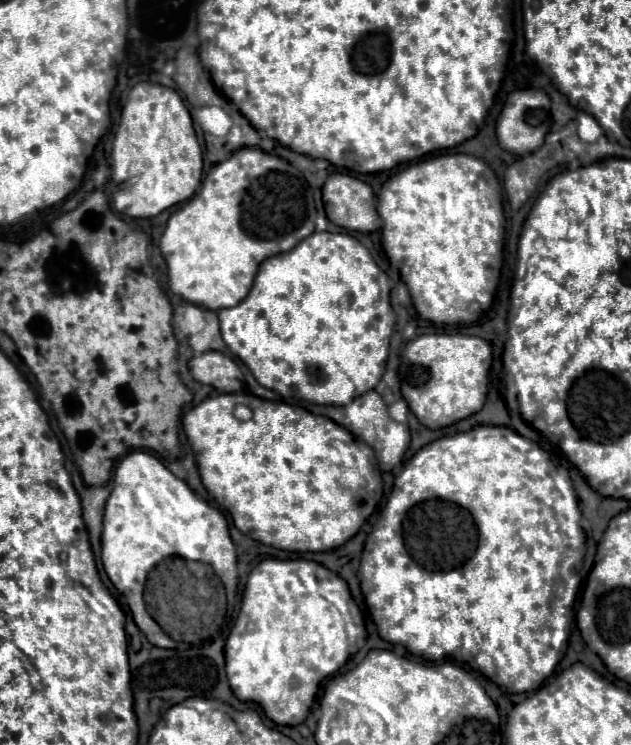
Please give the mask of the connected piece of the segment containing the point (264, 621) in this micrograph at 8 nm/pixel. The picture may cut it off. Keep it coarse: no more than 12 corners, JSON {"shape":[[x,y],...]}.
{"shape":[[262,560],[226,640],[230,688],[302,724],[363,646],[348,584]]}

